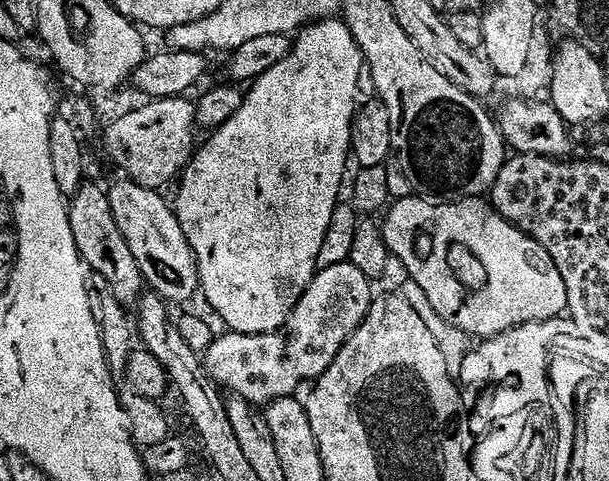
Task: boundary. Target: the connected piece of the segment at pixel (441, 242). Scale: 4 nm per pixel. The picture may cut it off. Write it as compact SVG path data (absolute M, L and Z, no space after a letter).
M412 196L400 198L394 205L386 211L387 219L381 222L389 252L405 264L408 279L421 284L425 296L429 296L429 304L437 308L437 316L461 328L464 335L476 334L476 339L483 340L530 322L550 322L567 310L565 280L561 280L561 272L549 252L505 221L490 201L482 197L460 198L454 204L436 204L426 197Z

